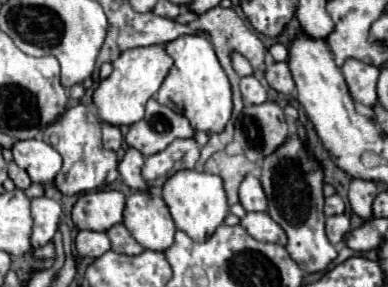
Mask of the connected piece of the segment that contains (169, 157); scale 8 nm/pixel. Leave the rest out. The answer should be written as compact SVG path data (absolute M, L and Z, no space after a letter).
M194 138L176 140L168 150L162 150L160 154L152 154L146 158L142 166L142 176L146 178L148 186L160 188L174 172L194 168L194 164L200 158L200 146Z

